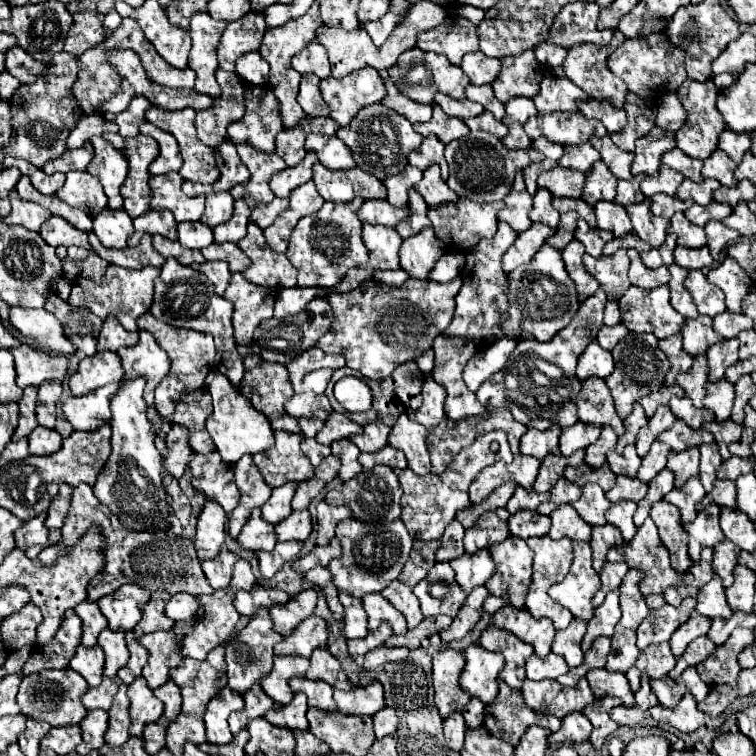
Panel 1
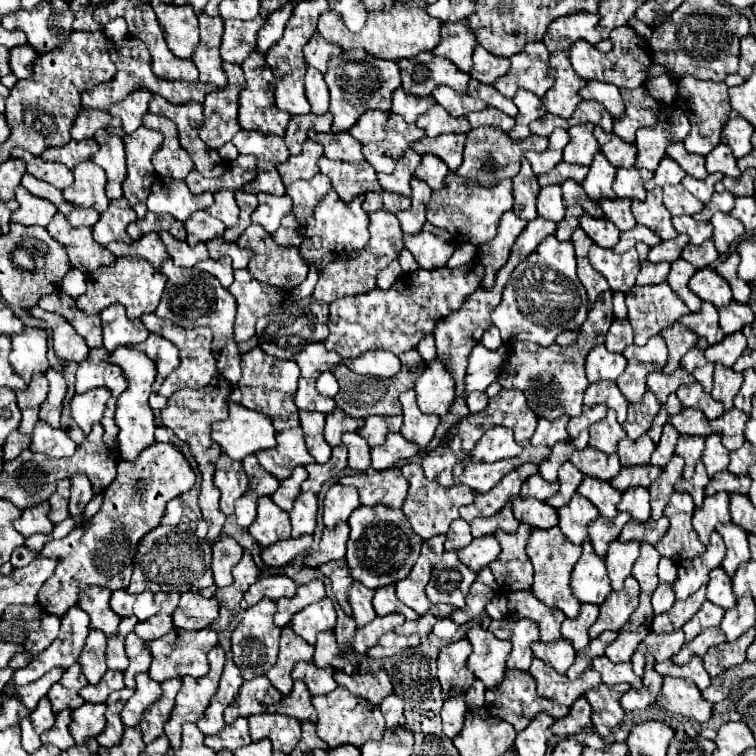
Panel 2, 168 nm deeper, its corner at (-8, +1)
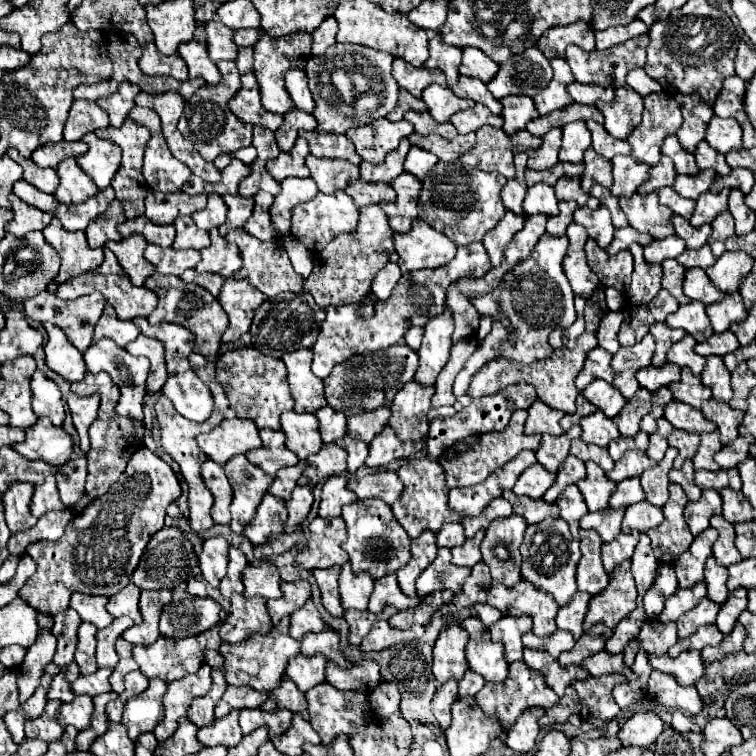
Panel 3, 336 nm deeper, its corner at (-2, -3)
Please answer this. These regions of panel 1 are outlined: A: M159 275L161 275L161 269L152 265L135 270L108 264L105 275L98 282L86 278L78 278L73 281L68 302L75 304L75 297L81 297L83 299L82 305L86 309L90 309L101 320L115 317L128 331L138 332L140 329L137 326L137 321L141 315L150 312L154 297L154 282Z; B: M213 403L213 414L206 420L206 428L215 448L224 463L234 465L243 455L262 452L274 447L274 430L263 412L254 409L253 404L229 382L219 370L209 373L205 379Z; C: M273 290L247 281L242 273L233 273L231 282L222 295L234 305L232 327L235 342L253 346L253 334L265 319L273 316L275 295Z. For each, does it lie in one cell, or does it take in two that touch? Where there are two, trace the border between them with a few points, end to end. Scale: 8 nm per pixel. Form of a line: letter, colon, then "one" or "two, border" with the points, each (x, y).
A: one
B: one
C: one

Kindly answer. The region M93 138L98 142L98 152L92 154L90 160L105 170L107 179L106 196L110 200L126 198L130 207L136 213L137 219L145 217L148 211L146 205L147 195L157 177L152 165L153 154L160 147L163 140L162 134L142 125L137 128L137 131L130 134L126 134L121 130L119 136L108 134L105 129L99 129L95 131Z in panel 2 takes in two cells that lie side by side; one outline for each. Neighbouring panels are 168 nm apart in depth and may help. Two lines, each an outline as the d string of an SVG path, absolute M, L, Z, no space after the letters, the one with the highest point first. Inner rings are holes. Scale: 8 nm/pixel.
M140 126L137 131L126 134L121 130L119 132L122 143L124 143L126 153L126 177L122 182L123 197L129 201L130 207L136 213L137 219L145 217L148 208L146 205L147 195L149 194L153 181L156 180L156 172L154 172L152 159L153 154L157 152L163 140L162 134L152 128Z
M105 129L95 131L93 135L98 142L98 152L90 160L106 173L106 196L110 200L123 197L122 182L126 177L126 153L121 137L108 134Z

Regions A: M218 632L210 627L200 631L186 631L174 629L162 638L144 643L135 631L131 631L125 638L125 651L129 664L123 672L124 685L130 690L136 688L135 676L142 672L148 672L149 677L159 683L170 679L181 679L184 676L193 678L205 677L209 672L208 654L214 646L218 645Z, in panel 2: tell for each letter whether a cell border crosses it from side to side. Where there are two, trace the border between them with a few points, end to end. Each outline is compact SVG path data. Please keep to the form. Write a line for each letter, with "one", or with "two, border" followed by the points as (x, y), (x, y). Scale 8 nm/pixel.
A: two, border (146, 643), (145, 647), (151, 657), (148, 671)

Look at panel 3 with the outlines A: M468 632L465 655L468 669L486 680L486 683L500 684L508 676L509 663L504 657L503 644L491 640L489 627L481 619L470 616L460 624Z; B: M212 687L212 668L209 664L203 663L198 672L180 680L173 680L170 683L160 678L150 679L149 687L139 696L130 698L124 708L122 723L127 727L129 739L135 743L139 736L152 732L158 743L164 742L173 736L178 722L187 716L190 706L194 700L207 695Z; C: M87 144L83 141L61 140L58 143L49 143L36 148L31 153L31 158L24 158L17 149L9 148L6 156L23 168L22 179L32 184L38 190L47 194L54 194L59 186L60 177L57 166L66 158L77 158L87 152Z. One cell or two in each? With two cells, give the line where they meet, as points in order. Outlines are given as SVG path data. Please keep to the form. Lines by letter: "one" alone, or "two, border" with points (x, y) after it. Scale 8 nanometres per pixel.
A: one
B: two, border (168, 683), (166, 685), (166, 692), (162, 696), (163, 715), (153, 730)
C: two, border (30, 159), (41, 166), (55, 169)

